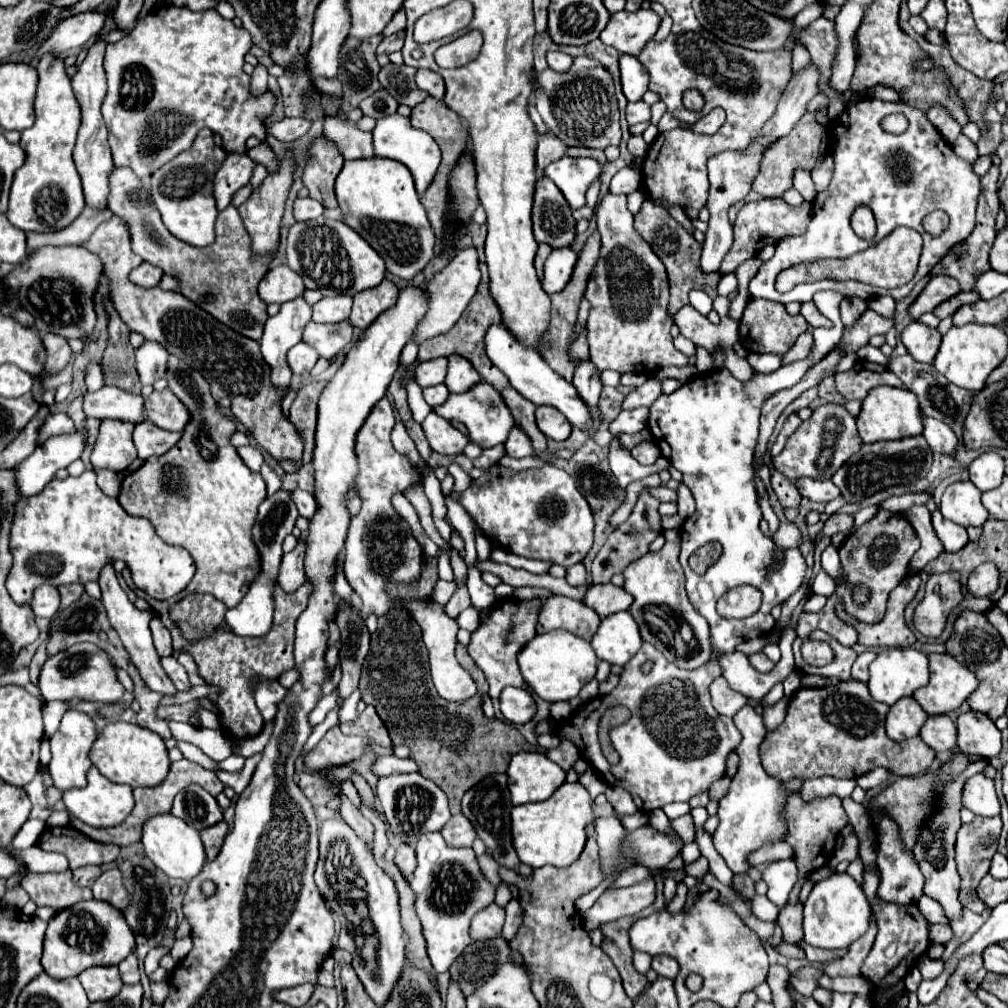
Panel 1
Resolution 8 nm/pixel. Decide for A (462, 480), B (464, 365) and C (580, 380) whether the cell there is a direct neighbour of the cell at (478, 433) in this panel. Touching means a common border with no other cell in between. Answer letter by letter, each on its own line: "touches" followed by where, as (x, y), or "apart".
A: apart
B: touches (467, 389)
C: apart

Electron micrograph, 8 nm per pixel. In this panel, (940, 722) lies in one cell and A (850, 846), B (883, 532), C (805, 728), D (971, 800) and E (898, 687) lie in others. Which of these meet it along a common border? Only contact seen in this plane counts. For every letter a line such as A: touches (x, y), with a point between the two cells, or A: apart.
A: apart
B: apart
C: touches (927, 744)
D: apart
E: apart

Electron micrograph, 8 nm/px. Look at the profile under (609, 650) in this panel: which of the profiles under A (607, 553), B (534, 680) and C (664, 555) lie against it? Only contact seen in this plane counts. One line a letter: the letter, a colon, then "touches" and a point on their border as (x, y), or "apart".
A: apart
B: touches (594, 650)
C: touches (637, 625)

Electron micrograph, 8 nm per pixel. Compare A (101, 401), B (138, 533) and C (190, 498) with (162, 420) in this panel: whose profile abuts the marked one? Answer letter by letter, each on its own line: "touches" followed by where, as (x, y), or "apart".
A: touches (144, 409)
B: apart
C: touches (185, 406)

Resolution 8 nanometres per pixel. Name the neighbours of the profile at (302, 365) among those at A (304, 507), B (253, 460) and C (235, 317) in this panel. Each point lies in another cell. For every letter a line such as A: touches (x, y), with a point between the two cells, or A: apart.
A: apart
B: apart
C: apart

